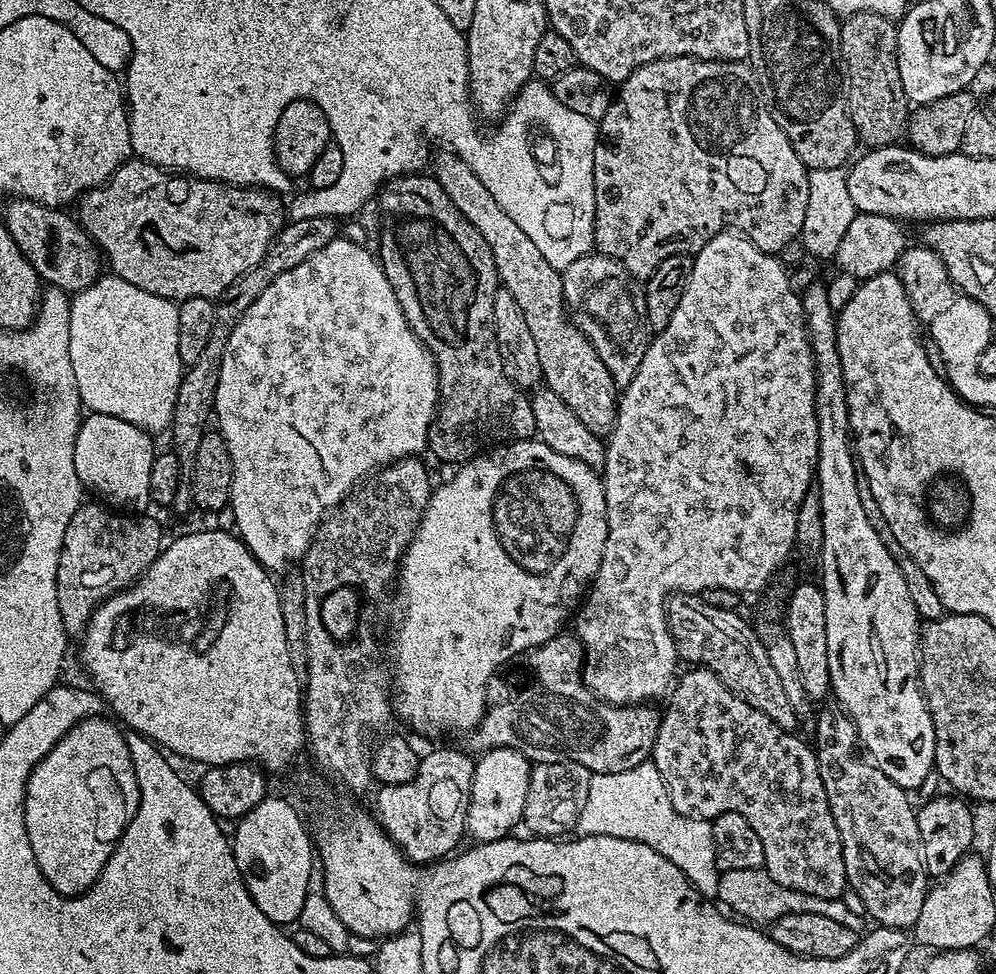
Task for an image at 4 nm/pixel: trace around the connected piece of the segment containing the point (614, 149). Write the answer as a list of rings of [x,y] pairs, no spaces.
[[[670,56],[667,60],[655,60],[649,64],[642,65],[641,68],[635,68],[635,70],[626,77],[623,84],[619,85],[612,105],[606,110],[604,117],[598,121],[598,135],[596,137],[596,145],[594,146],[594,202],[596,203],[596,238],[594,248],[599,255],[611,256],[612,259],[618,260],[620,265],[623,266],[631,276],[647,278],[652,275],[654,269],[657,268],[666,257],[681,254],[695,254],[698,250],[702,250],[702,246],[706,246],[706,242],[710,242],[710,238],[714,238],[720,232],[725,231],[726,225],[743,232],[744,235],[751,238],[763,252],[771,252],[773,254],[780,254],[780,251],[782,251],[792,239],[795,241],[797,237],[799,237],[806,217],[809,169],[804,167],[804,163],[798,158],[798,154],[794,150],[790,138],[784,133],[784,124],[781,123],[781,121],[776,121],[775,118],[772,117],[772,112],[768,109],[767,102],[756,93],[756,76],[752,73],[750,65],[751,63],[741,62],[739,60],[699,60],[693,56]]]

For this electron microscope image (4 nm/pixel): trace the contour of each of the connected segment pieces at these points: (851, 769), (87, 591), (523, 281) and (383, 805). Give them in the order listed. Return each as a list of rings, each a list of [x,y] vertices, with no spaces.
[[[831,707],[815,713],[814,751],[818,762],[818,774],[826,790],[826,802],[830,802],[830,814],[834,814],[834,826],[838,826],[842,842],[842,858],[846,866],[848,888],[856,891],[857,898],[864,903],[863,911],[869,917],[872,915],[877,925],[885,928],[915,929],[918,914],[922,914],[922,902],[926,902],[926,894],[930,887],[930,873],[924,867],[924,855],[920,853],[916,808],[908,801],[909,793],[905,789],[886,778],[886,774],[882,774],[882,770],[863,755],[860,757],[856,753],[860,735],[856,733],[854,722],[843,708]]]
[[[81,503],[80,509],[74,514],[74,518],[70,518],[70,526],[66,526],[66,534],[64,535],[64,545],[60,551],[58,558],[58,574],[56,575],[56,589],[58,590],[58,614],[62,614],[62,626],[69,637],[83,637],[84,628],[88,624],[89,618],[94,614],[94,610],[98,605],[103,604],[109,596],[114,596],[118,592],[123,592],[140,578],[144,572],[148,571],[148,567],[160,556],[162,551],[162,543],[160,544],[160,524],[151,514],[121,514],[119,511],[113,510],[111,507],[105,506],[103,503],[88,504]]]
[[[444,150],[444,153],[436,160],[434,169],[436,180],[450,194],[450,202],[462,210],[462,218],[486,238],[486,246],[490,246],[490,254],[494,258],[496,275],[499,283],[510,294],[514,294],[514,302],[522,306],[522,314],[538,346],[538,362],[540,363],[540,374],[543,383],[592,432],[597,434],[611,433],[616,425],[616,406],[618,403],[618,386],[613,382],[610,370],[598,358],[594,346],[580,332],[579,328],[572,323],[564,302],[564,282],[561,273],[546,258],[542,258],[538,246],[522,231],[522,226],[514,222],[498,206],[498,201],[478,182],[478,174],[466,166],[466,162],[455,152]]]
[[[440,748],[420,756],[420,765],[412,781],[401,784],[386,784],[377,787],[374,815],[381,828],[400,847],[404,857],[417,866],[439,861],[447,857],[456,843],[466,836],[466,814],[470,802],[470,786],[474,778],[476,760],[467,751],[458,752],[454,748]]]

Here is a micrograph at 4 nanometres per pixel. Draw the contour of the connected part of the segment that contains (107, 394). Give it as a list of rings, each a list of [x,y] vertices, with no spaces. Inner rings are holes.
[[[111,274],[101,275],[95,285],[90,288],[84,288],[82,291],[75,293],[71,297],[68,306],[68,317],[70,318],[70,358],[74,366],[74,382],[76,389],[80,395],[81,405],[89,413],[97,412],[98,414],[113,415],[125,422],[130,422],[136,427],[140,427],[144,432],[149,434],[157,434],[169,427],[174,414],[174,402],[178,398],[178,386],[180,385],[180,377],[182,375],[182,365],[180,355],[178,354],[178,307],[173,301],[150,294],[150,290],[142,290],[138,286],[130,286],[130,282],[126,282],[122,278]]]

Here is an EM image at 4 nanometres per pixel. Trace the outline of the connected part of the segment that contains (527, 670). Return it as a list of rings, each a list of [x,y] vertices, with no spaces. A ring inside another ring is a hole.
[[[572,634],[550,638],[544,644],[529,648],[527,652],[508,661],[498,676],[498,680],[504,685],[497,690],[493,700],[491,697],[479,724],[467,733],[467,747],[476,754],[489,752],[492,748],[513,748],[525,754],[556,753],[565,760],[573,760],[586,766],[586,770],[593,774],[621,772],[645,763],[652,754],[660,729],[661,713],[655,712],[652,706],[617,706],[598,699],[584,684],[583,662],[584,653]]]

